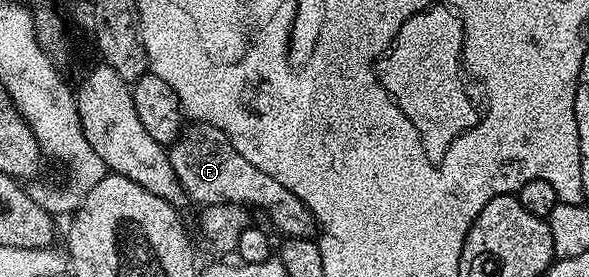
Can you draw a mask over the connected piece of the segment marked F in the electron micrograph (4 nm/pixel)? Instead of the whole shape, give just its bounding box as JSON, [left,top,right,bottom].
[168,122,318,237]

